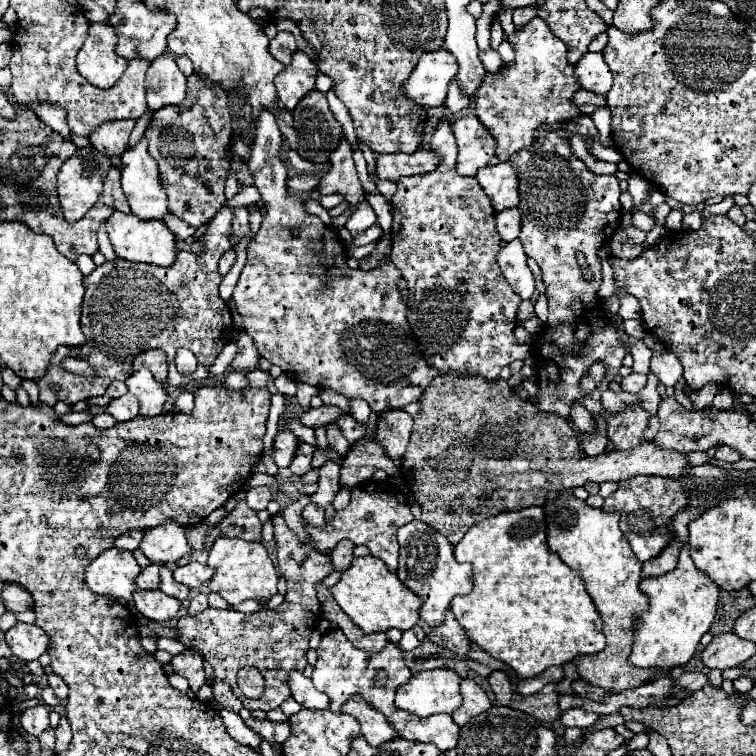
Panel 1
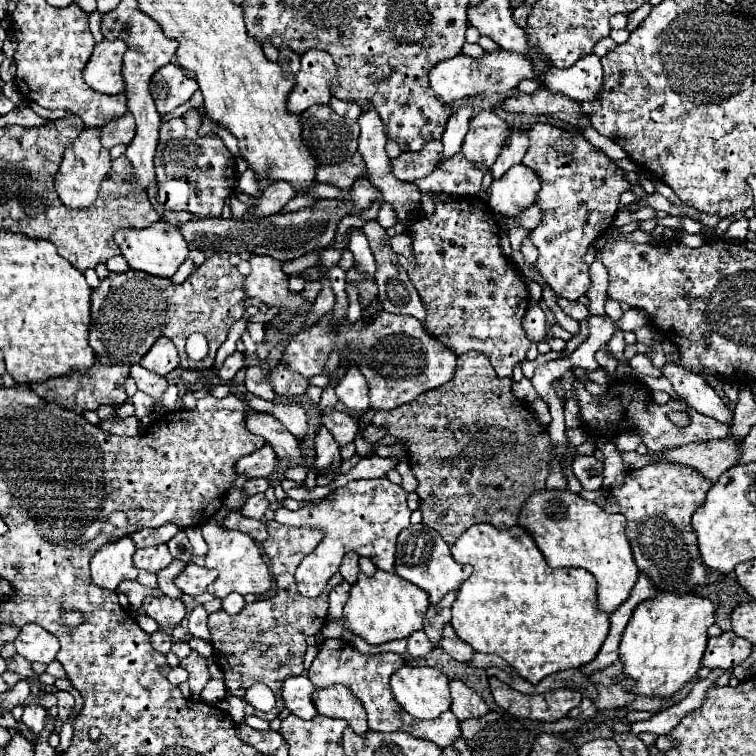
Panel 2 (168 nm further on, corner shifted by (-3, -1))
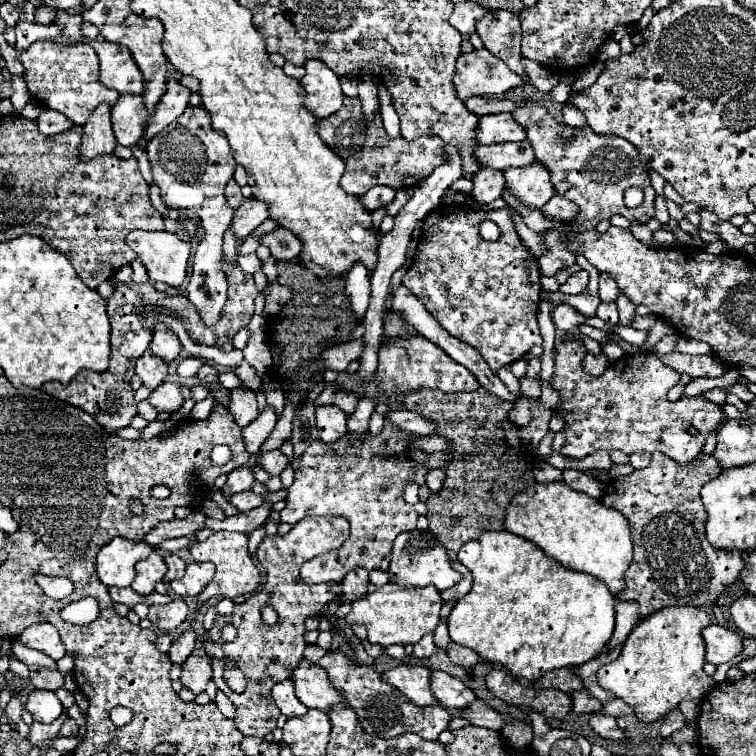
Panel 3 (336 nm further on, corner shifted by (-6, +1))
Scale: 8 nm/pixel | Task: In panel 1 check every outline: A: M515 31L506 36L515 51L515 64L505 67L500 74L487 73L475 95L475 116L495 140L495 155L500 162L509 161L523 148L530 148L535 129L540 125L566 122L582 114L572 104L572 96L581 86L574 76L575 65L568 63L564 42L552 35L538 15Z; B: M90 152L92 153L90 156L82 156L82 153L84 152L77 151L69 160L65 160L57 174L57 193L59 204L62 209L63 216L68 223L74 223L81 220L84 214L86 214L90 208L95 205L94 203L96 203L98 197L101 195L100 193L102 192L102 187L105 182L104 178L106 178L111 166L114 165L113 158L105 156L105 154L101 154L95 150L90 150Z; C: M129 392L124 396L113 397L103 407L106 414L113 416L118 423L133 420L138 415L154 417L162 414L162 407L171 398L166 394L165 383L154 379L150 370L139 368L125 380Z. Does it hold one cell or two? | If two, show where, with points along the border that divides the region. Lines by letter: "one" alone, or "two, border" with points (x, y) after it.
A: one
B: one
C: two, border (129, 392), (137, 397), (140, 403), (140, 414)

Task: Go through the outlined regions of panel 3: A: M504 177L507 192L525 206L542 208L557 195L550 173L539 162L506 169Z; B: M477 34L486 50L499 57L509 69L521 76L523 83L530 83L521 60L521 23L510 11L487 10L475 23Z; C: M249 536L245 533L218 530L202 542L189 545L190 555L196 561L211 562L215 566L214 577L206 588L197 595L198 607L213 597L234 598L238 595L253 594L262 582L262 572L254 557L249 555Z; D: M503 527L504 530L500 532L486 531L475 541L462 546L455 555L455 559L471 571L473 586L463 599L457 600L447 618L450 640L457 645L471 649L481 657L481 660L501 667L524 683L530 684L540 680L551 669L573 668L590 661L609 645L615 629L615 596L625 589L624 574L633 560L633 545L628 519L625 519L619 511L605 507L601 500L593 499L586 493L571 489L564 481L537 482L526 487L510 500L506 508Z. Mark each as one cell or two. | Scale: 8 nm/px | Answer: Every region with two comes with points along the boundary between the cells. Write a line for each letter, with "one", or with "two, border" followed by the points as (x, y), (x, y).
A: one
B: one
C: one
D: two, border (504, 530), (531, 540), (548, 556), (551, 556), (561, 564), (596, 576), (614, 596)

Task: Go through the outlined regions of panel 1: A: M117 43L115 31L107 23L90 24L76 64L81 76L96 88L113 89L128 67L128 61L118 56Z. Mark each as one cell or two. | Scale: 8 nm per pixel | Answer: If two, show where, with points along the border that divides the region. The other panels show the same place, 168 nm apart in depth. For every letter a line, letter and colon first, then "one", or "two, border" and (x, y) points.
A: one

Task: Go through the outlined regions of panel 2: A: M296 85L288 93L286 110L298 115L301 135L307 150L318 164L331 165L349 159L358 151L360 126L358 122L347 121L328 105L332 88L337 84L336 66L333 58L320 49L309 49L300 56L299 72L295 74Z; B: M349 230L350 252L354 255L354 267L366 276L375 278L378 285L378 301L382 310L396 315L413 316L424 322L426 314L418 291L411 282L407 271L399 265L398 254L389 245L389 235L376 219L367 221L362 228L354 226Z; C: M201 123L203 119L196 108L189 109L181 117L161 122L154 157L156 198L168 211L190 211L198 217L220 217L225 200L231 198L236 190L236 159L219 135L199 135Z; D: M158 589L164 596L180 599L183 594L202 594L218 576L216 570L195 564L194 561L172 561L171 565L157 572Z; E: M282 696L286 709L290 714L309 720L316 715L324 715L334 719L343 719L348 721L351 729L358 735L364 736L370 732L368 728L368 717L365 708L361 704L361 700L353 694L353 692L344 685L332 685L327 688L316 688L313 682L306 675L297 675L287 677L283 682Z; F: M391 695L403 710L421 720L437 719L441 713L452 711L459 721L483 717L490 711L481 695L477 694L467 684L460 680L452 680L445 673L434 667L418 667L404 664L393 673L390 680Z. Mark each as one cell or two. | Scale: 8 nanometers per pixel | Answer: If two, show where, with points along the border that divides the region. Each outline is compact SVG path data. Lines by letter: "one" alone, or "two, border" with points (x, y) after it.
A: two, border (327, 104), (313, 104), (298, 115)
B: two, border (362, 228), (375, 261), (374, 276)
C: one
D: two, border (187, 562), (173, 580), (174, 584), (183, 593)
E: two, border (316, 688), (312, 693), (312, 701), (315, 710), (319, 714)
F: two, border (452, 680), (448, 683), (451, 700), (450, 710)

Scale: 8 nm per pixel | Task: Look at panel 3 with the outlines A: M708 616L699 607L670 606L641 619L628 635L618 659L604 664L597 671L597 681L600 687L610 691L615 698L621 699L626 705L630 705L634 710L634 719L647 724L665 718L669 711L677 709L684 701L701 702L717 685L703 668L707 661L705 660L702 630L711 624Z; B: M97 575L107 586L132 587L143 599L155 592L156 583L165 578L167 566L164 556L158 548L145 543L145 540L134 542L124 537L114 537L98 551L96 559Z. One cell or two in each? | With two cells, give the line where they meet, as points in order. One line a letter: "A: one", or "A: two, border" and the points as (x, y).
A: one
B: two, border (154, 548), (134, 566), (135, 576), (129, 586)

